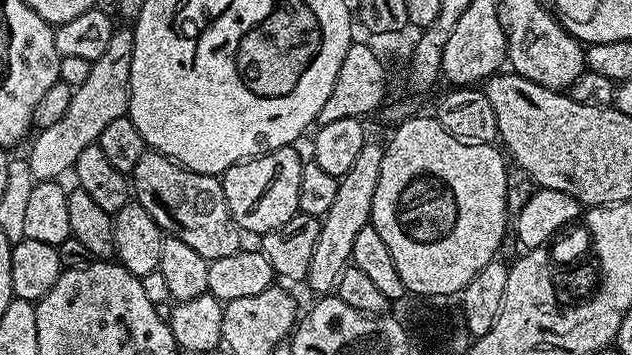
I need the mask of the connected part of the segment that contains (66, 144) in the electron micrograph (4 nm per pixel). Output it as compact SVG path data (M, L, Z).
M113 28L106 55L98 55L98 59L92 62L90 75L86 75L86 83L73 88L70 107L66 107L62 119L58 119L54 127L39 130L31 138L32 146L29 147L28 153L26 152L26 160L37 181L55 181L63 178L63 173L67 169L69 172L75 166L78 155L82 155L86 147L99 142L103 129L114 119L127 114L130 63L133 55L132 29Z

